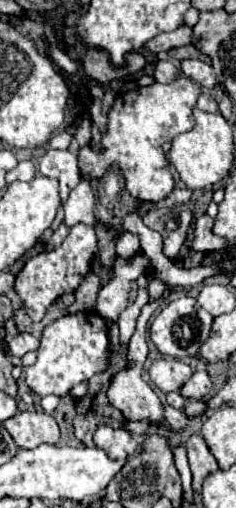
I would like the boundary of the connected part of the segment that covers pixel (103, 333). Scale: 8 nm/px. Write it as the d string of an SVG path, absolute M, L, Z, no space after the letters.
M96 311L64 315L50 323L40 339L38 361L26 367L26 385L40 397L66 395L80 381L88 381L94 373L106 369L108 329Z

